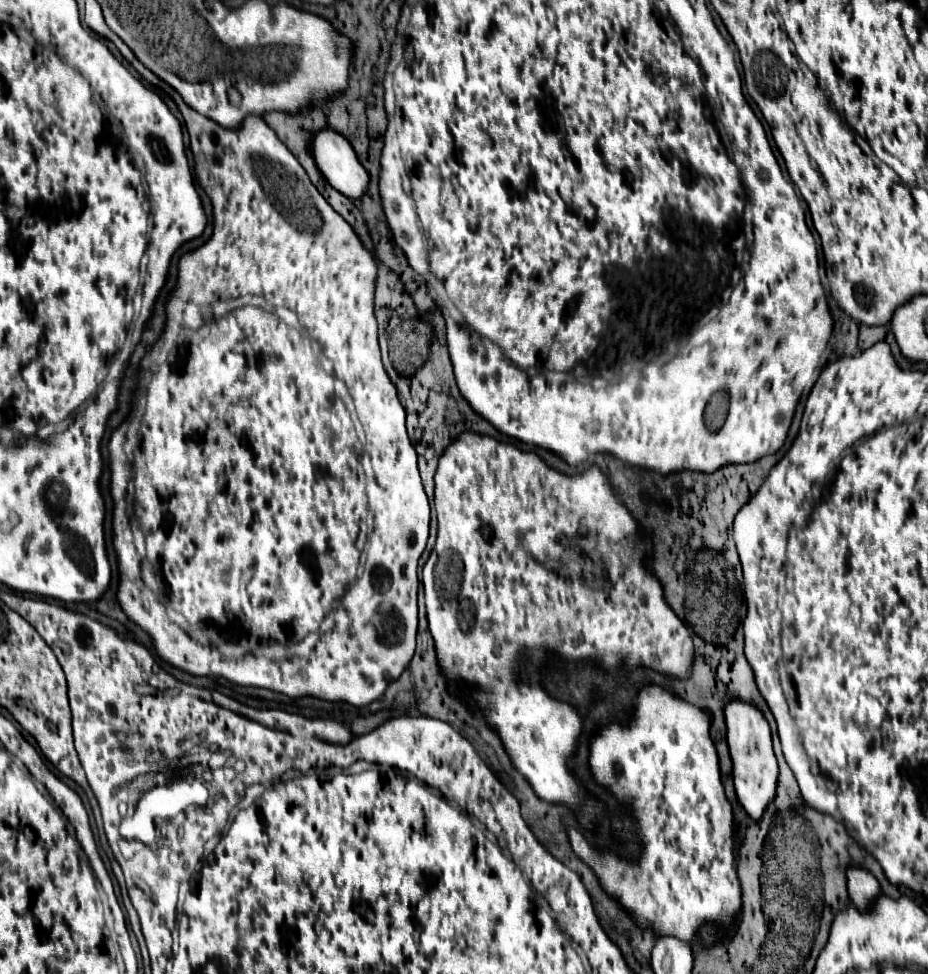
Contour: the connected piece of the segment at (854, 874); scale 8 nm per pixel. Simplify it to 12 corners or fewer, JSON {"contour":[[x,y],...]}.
{"contour":[[846,869],[850,901],[866,909],[878,895],[880,885],[866,869]]}

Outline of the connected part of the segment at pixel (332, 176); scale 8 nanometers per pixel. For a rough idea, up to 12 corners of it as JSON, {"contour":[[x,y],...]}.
{"contour":[[332,129],[310,139],[322,177],[358,201],[368,173]]}

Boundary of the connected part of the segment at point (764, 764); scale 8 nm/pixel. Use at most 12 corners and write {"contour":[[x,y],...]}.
{"contour":[[726,703],[738,801],[760,819],[778,763],[756,705]]}

